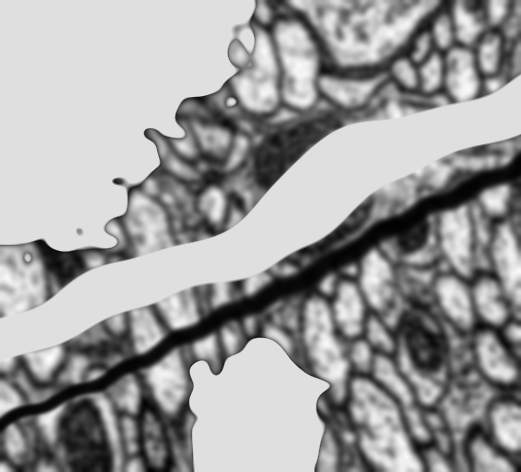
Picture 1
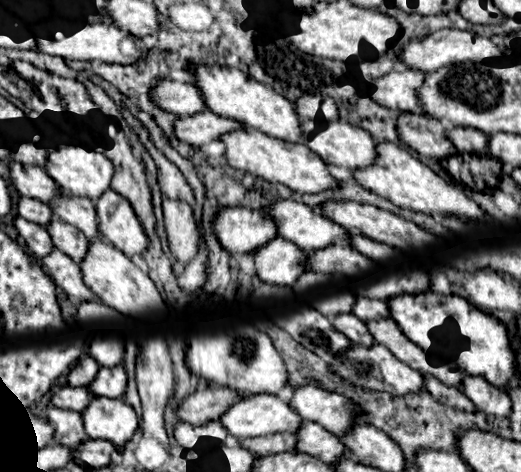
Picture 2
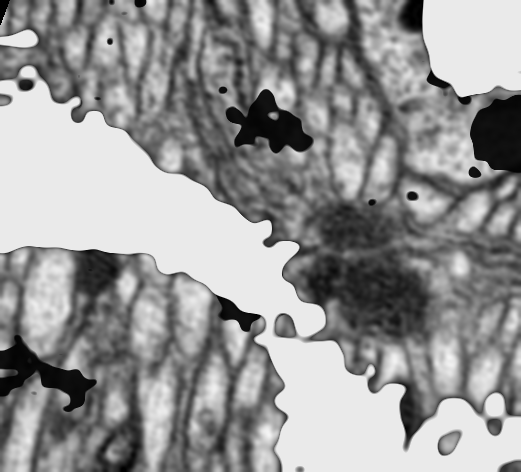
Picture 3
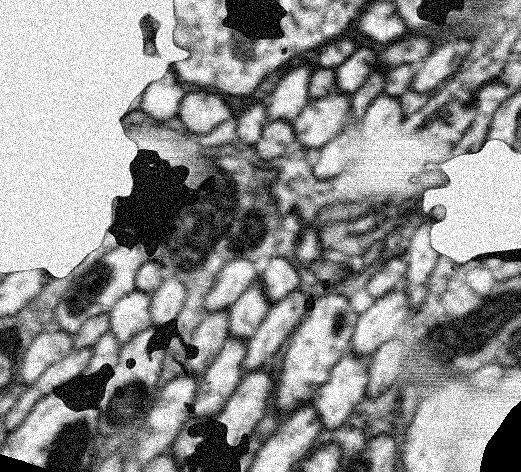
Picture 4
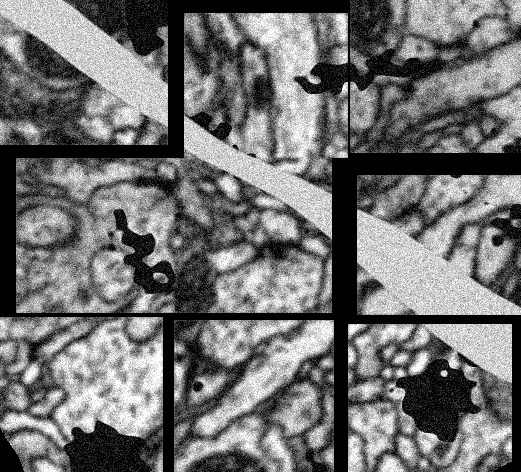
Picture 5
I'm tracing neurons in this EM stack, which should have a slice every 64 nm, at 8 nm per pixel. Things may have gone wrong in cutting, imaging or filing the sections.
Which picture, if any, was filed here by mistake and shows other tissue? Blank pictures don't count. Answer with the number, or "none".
5

